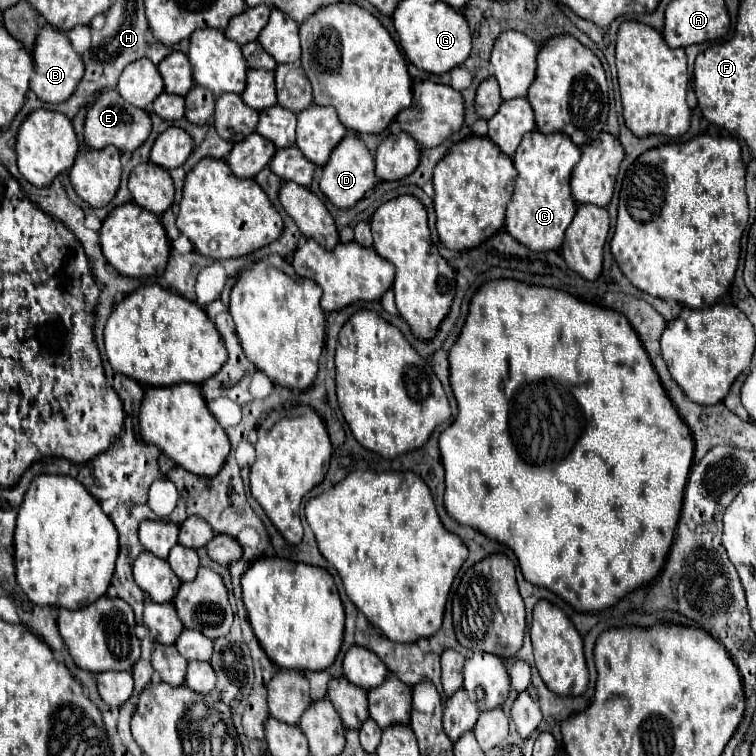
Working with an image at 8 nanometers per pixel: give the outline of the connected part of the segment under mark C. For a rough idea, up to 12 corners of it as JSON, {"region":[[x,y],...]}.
{"region":[[527,133],[505,227],[533,251],[559,249],[577,203],[581,151]]}

